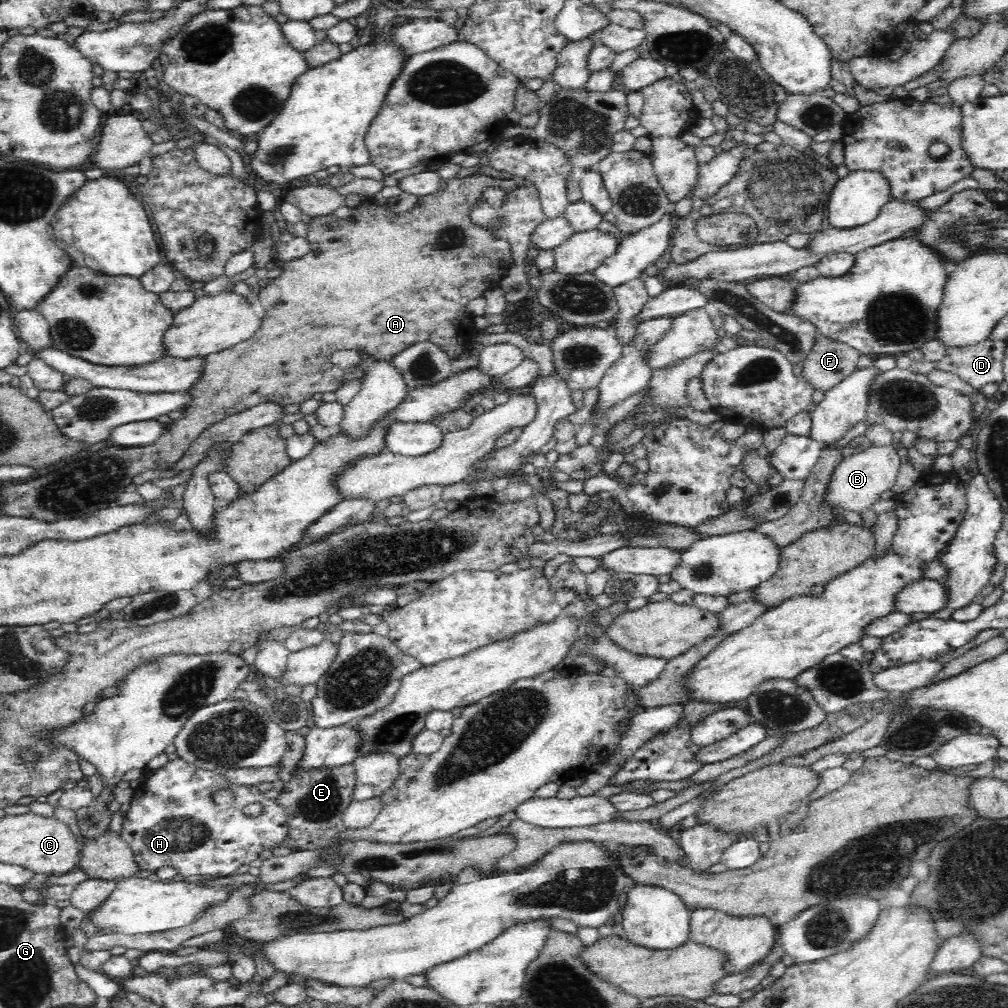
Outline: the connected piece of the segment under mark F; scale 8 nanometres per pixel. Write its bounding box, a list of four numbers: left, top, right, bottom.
[802,328,861,392]

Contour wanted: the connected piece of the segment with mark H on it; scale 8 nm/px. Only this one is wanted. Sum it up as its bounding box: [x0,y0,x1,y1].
[119,758,288,878]

